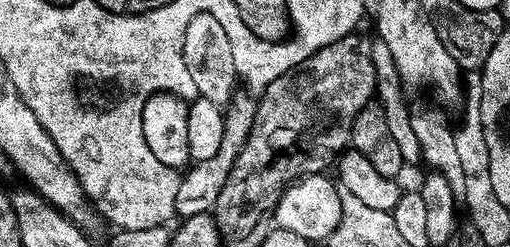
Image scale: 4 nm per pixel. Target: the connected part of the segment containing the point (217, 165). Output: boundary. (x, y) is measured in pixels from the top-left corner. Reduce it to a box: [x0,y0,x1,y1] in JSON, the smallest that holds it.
[175,90,257,218]

